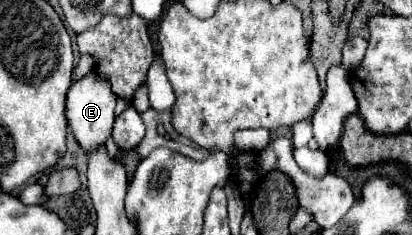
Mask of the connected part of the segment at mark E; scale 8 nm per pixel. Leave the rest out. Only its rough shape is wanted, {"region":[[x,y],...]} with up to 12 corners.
{"region":[[96,71],[66,95],[66,119],[84,151],[106,143],[116,95]]}

